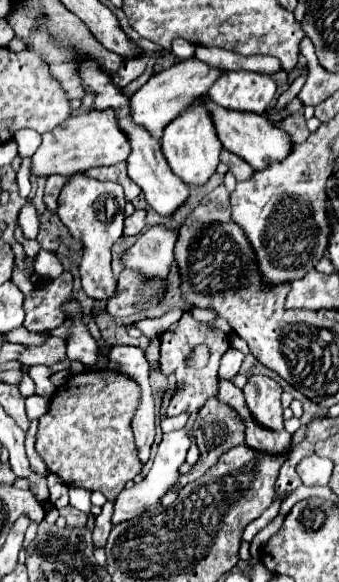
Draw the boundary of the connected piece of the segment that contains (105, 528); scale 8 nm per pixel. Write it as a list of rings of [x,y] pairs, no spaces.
[[[107,500],[105,506],[101,508],[101,514],[99,514],[97,520],[95,520],[95,530],[93,530],[93,542],[95,542],[95,546],[103,546],[103,544],[105,544],[105,538],[109,536],[109,532],[111,532],[111,528],[113,528],[113,524],[111,524],[113,506],[115,506],[115,504],[113,504],[111,500]]]

